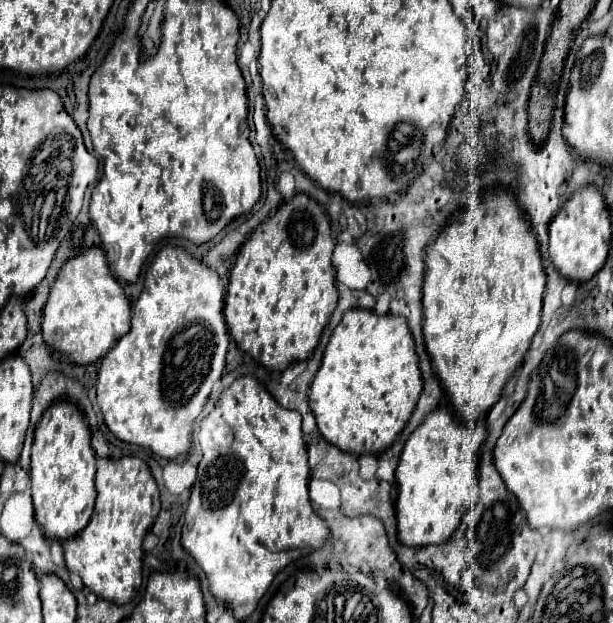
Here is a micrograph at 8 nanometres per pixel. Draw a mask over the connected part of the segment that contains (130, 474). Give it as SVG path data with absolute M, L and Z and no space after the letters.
M96 457L96 491L98 491L96 509L88 525L78 535L62 543L66 569L72 575L78 575L84 587L94 591L98 597L108 599L112 603L128 603L142 585L142 541L160 511L158 485L148 465L138 457L120 457L120 459Z

